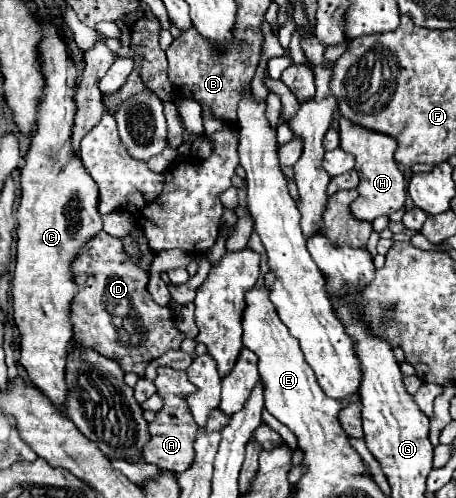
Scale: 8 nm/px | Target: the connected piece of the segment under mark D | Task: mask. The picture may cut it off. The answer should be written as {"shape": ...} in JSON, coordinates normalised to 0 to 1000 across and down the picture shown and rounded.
{"shape":[[[230,462],[213,466],[213,474],[204,474],[156,526],[156,542],[169,570],[169,590],[156,606],[156,647],[169,687],[213,703],[226,715],[252,719],[274,747],[300,747],[309,759],[327,723],[357,715],[371,699],[393,699],[401,671],[388,663],[371,618],[349,614],[331,602],[322,586],[327,554],[279,518],[265,478],[239,474]]]}

